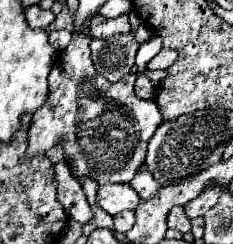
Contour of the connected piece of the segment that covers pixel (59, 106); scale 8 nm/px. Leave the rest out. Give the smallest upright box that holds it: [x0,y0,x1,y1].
[28,34,162,184]

